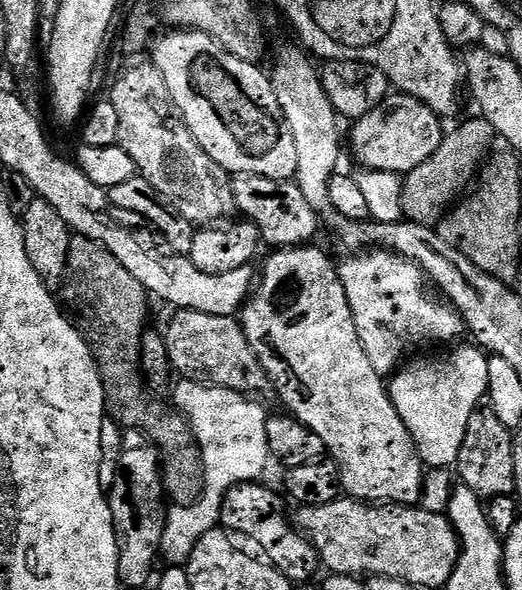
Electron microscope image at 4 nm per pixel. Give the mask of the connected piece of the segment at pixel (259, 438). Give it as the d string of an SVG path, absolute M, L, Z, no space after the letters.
M178 380L178 385L172 386L172 404L185 414L189 425L193 428L195 439L201 448L203 463L205 464L205 493L197 505L190 509L173 507L168 510L165 526L163 527L163 539L161 540L160 556L166 566L188 566L191 559L191 551L195 551L195 543L207 535L207 531L218 528L221 520L221 504L231 487L241 485L245 481L260 482L265 473L265 468L271 465L269 445L267 444L267 412L260 400L250 399L244 393L236 393L230 389L218 389L199 383L198 381Z

